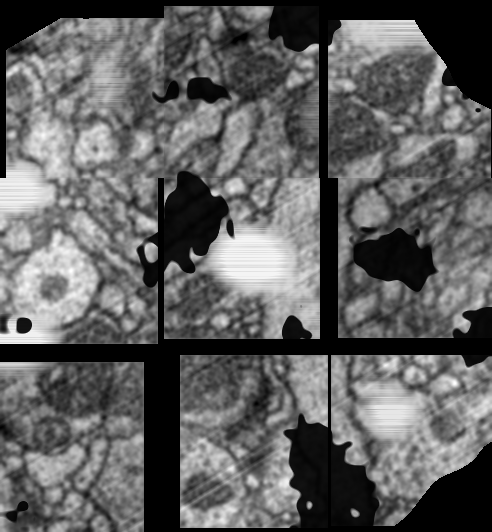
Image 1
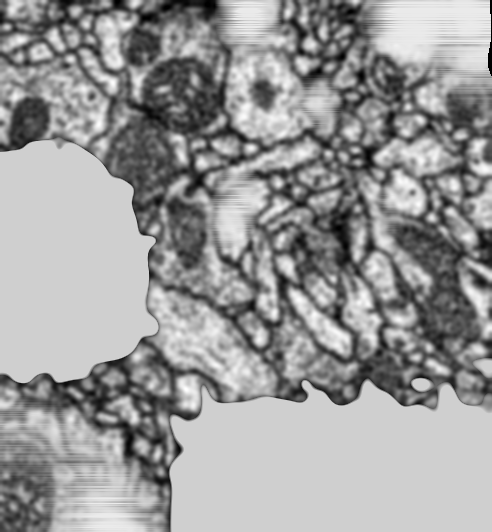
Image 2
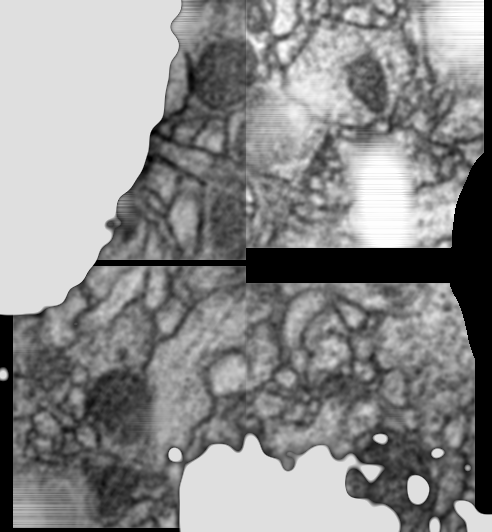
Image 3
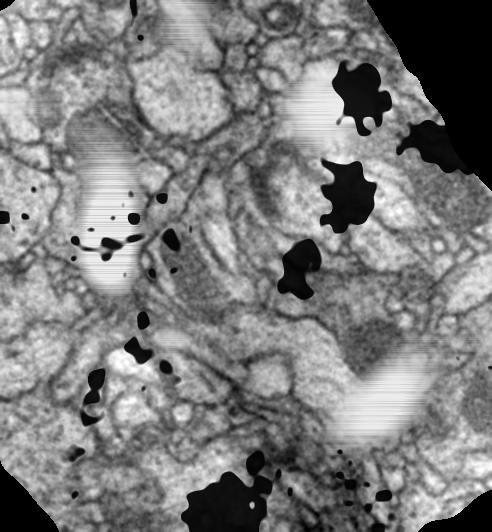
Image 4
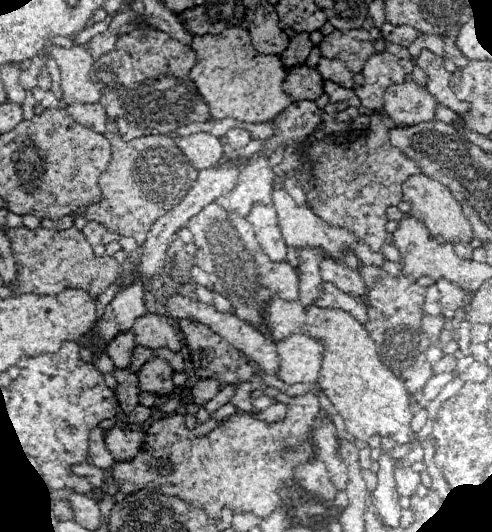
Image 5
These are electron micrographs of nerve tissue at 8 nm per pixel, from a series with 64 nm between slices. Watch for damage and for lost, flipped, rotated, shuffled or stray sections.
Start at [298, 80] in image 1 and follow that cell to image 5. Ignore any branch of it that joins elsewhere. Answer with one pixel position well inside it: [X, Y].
[432, 326]

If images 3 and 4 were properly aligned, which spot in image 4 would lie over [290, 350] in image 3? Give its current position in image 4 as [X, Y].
[164, 390]

